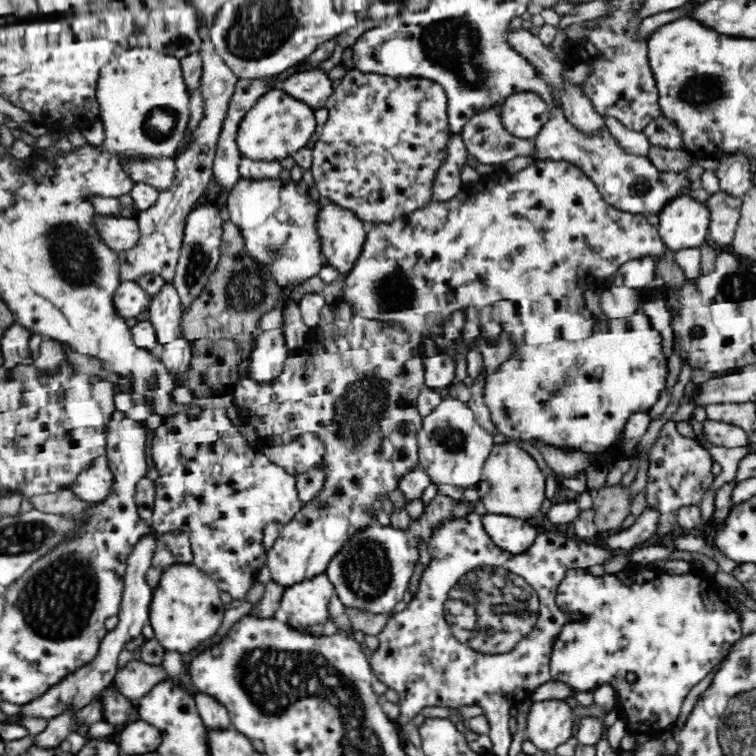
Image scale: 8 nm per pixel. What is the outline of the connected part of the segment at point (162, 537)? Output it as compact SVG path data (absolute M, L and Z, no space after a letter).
M182 531L159 533L152 565L149 566L145 579L152 587L158 586L165 568L178 564L193 563L190 539Z

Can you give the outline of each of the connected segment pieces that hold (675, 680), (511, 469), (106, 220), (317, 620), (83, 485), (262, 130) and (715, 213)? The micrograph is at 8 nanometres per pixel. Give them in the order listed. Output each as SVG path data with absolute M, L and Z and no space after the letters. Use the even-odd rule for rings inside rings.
M630 564L616 573L604 573L602 576L594 576L592 573L586 574L586 570L580 567L570 569L566 572L566 576L558 585L555 601L558 608L562 612L578 612L582 617L580 622L568 622L559 635L556 637L554 647L550 658L550 674L551 679L564 681L574 689L574 694L579 692L588 692L596 690L600 693L619 692L619 706L615 706L618 710L618 716L624 719L626 723L627 734L631 736L646 735L650 739L656 739L660 734L671 731L676 719L680 716L680 708L684 698L688 696L688 692L700 682L709 672L716 668L716 664L720 664L729 652L729 648L742 637L741 620L736 610L730 607L727 600L723 600L719 595L724 589L718 585L714 578L715 574L706 574L704 571L688 570L686 574L670 574L667 570L662 568L654 568L651 564ZM634 674L636 680L634 682L626 681L626 676Z
M516 442L493 444L483 464L480 483L476 485L482 504L490 514L528 520L541 513L546 500L546 478L536 460Z
M96 214L94 225L100 231L104 243L112 250L122 252L122 250L130 250L138 244L140 240L140 227L137 219L132 217L116 218L115 216L102 216Z
M326 573L286 587L280 600L282 618L301 634L324 635L324 628L330 627L327 608L334 587Z
M97 456L91 460L90 466L76 477L70 491L88 503L104 502L114 488L114 474L107 463L107 456Z
M280 88L265 92L239 124L237 142L241 155L249 157L250 160L278 162L296 154L309 144L312 135L315 134L318 126L314 117L315 110Z
M720 190L705 201L710 213L709 234L723 246L731 244L741 215L742 197L733 197Z

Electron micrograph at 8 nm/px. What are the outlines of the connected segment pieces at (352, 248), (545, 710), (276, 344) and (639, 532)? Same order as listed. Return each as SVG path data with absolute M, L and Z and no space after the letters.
M324 200L318 211L317 235L326 262L344 276L361 255L366 230L352 211Z
M564 699L533 702L527 715L526 734L544 754L555 754L555 748L572 736L574 720L572 707Z
M283 325L269 331L259 331L254 352L251 353L251 363L246 368L247 377L258 384L274 382L282 374L289 352Z
M654 509L644 510L644 512L638 516L633 526L610 536L604 548L615 553L628 553L632 549L644 546L646 543L655 539L658 528L658 518L660 518L658 511L654 511Z

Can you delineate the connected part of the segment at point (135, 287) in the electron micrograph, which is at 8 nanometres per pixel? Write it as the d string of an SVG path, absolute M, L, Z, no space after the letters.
M122 281L114 294L114 307L118 315L134 322L134 319L149 308L151 296L136 281Z

